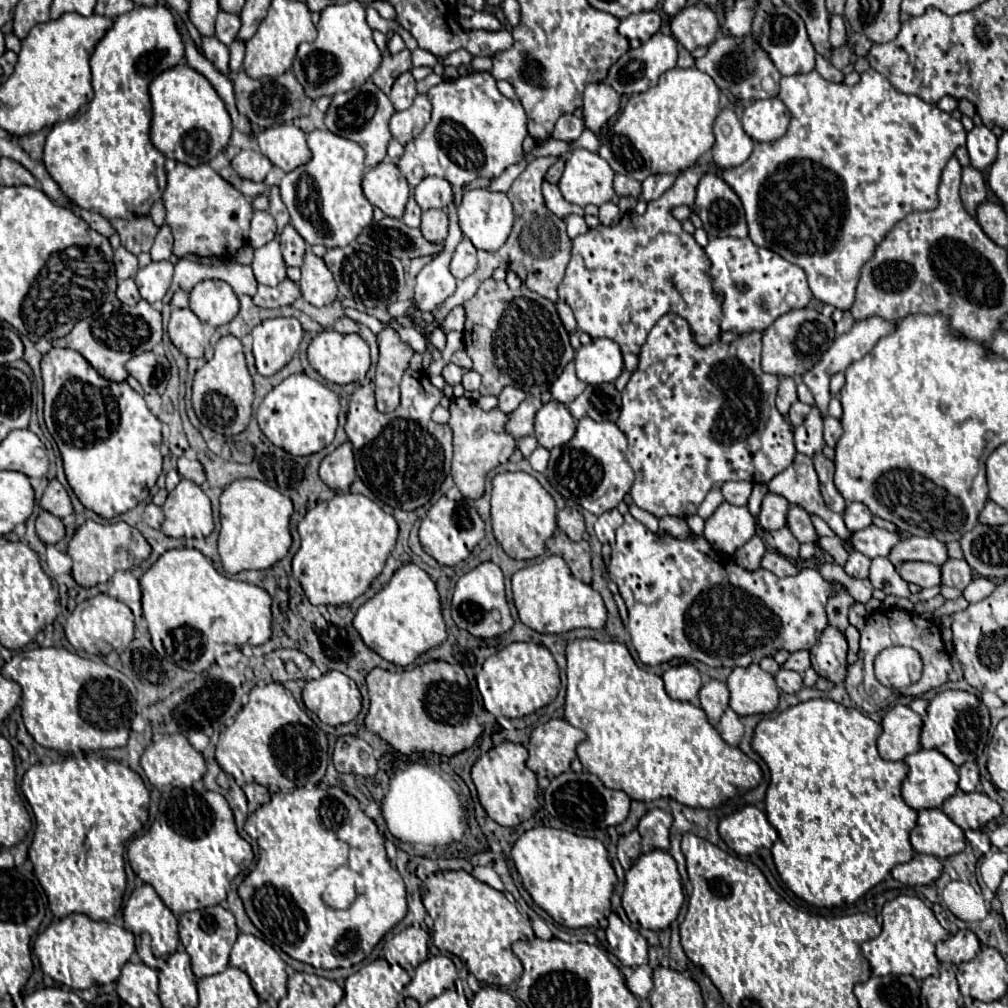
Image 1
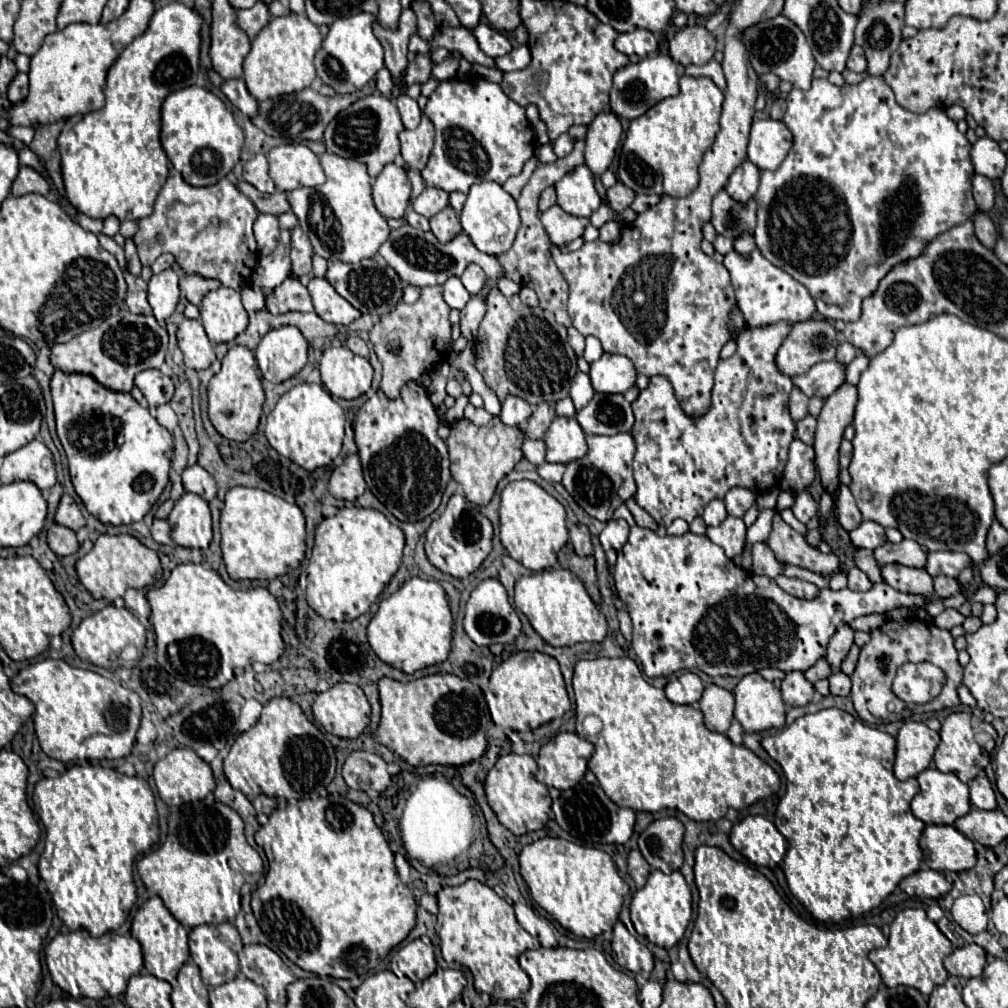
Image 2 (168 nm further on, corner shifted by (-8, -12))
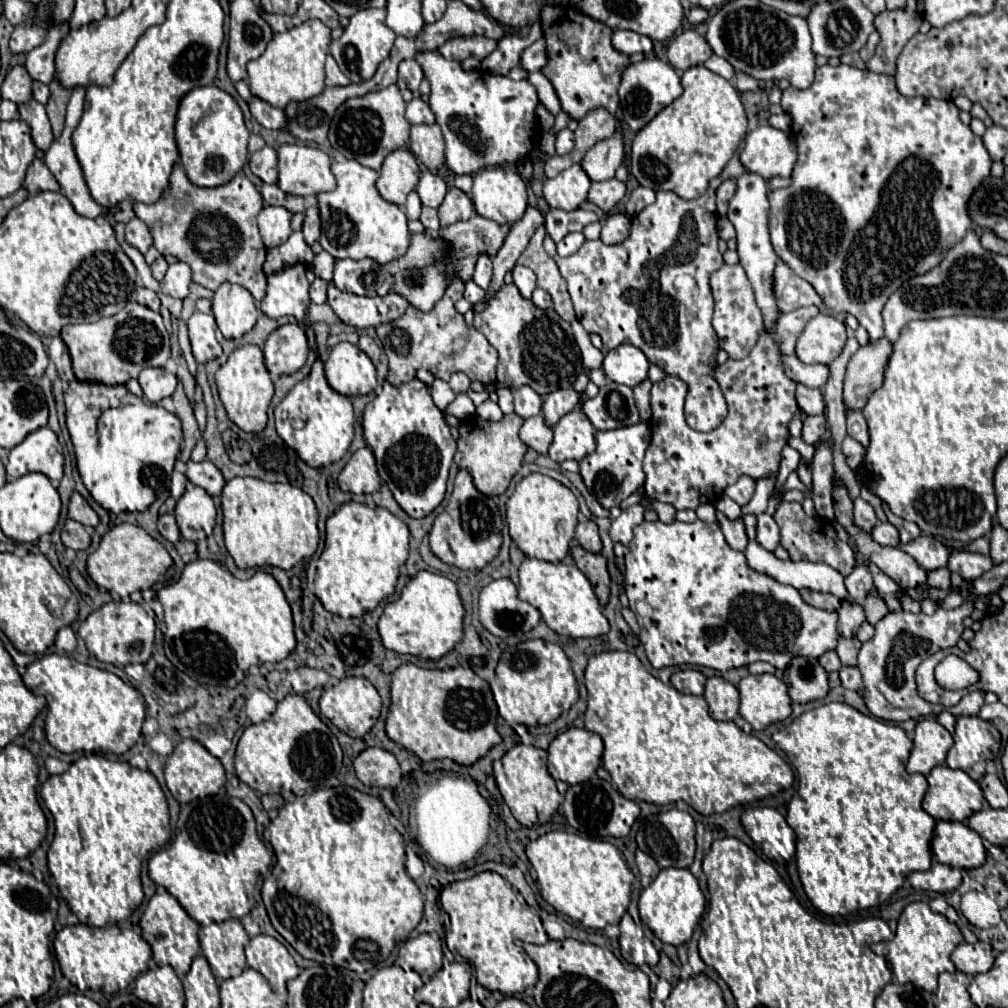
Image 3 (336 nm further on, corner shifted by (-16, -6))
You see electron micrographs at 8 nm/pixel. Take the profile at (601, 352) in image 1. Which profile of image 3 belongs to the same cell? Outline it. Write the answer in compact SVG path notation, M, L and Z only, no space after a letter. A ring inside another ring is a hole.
M620 345L606 353L602 369L610 381L626 387L636 387L648 377L648 365L648 359L638 347Z

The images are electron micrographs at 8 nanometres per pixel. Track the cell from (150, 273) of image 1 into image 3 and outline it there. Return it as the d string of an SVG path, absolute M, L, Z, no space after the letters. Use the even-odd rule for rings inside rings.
M182 261L168 267L168 273L160 281L160 291L174 299L184 299L190 295L190 267Z

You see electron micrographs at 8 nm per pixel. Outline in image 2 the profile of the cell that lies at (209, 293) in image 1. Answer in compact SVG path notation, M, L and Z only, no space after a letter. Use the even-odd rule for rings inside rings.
M218 287L204 297L200 317L212 343L232 341L248 325L248 315L242 307L240 293L228 287Z

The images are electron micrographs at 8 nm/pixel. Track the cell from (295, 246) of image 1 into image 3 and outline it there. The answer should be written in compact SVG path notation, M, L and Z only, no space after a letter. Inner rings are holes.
M310 207L306 211L302 233L304 233L304 241L308 245L314 245L318 241L318 237L320 237L320 215L318 215L318 209L316 207Z

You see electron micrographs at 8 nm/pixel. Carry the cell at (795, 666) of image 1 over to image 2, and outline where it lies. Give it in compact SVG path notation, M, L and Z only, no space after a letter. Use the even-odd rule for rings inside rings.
M818 659L818 661L816 661L804 675L806 675L806 679L808 679L810 683L816 683L818 679L830 677L830 675L832 675L832 667L828 665L826 659Z

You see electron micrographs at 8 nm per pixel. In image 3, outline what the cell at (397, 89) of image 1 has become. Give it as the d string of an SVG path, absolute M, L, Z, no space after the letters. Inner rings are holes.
M412 99L406 107L406 119L414 123L434 123L434 113L422 99Z

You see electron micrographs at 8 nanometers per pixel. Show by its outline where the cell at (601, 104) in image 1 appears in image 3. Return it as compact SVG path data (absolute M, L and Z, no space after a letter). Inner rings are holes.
M614 131L612 137L598 141L582 159L582 169L592 181L612 179L616 169L624 159L624 137L620 131Z

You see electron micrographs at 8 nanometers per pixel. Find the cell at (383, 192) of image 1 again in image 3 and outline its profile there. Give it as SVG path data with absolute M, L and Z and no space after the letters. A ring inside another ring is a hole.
M396 149L386 157L376 187L388 203L402 207L408 193L418 185L418 173L420 167L416 157L408 149Z

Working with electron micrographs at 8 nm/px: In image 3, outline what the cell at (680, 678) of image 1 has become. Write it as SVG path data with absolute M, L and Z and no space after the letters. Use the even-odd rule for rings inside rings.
M682 669L676 671L670 677L670 683L680 691L680 693L690 693L690 695L702 695L704 693L704 685L706 685L706 677L696 671L696 669Z

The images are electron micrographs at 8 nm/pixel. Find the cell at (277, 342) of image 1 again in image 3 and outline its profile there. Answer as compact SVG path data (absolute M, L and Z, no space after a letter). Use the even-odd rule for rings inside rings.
M286 323L276 329L276 333L270 333L264 347L264 357L272 381L300 371L308 359L308 353L308 337L298 323Z

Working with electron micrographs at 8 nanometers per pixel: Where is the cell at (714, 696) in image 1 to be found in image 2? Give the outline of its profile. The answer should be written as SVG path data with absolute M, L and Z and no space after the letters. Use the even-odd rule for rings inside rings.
M708 685L700 697L700 709L704 713L704 725L710 731L726 733L734 719L734 695L718 685Z

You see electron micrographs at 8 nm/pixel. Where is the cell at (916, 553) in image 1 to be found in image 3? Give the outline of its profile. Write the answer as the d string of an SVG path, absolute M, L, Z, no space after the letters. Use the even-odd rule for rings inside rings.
M954 549L950 553L950 559L948 559L948 569L950 571L958 571L966 581L972 581L972 579L980 577L992 565L994 563L992 563L990 555L972 553L968 549Z

